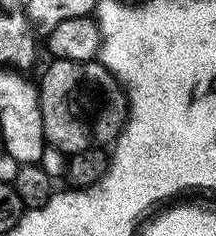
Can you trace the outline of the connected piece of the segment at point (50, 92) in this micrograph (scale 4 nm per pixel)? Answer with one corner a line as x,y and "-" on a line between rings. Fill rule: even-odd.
58,58
49,63
44,75
38,78
45,143
58,148
65,156
115,143
124,129
128,109
124,87
116,75
95,61
75,62

